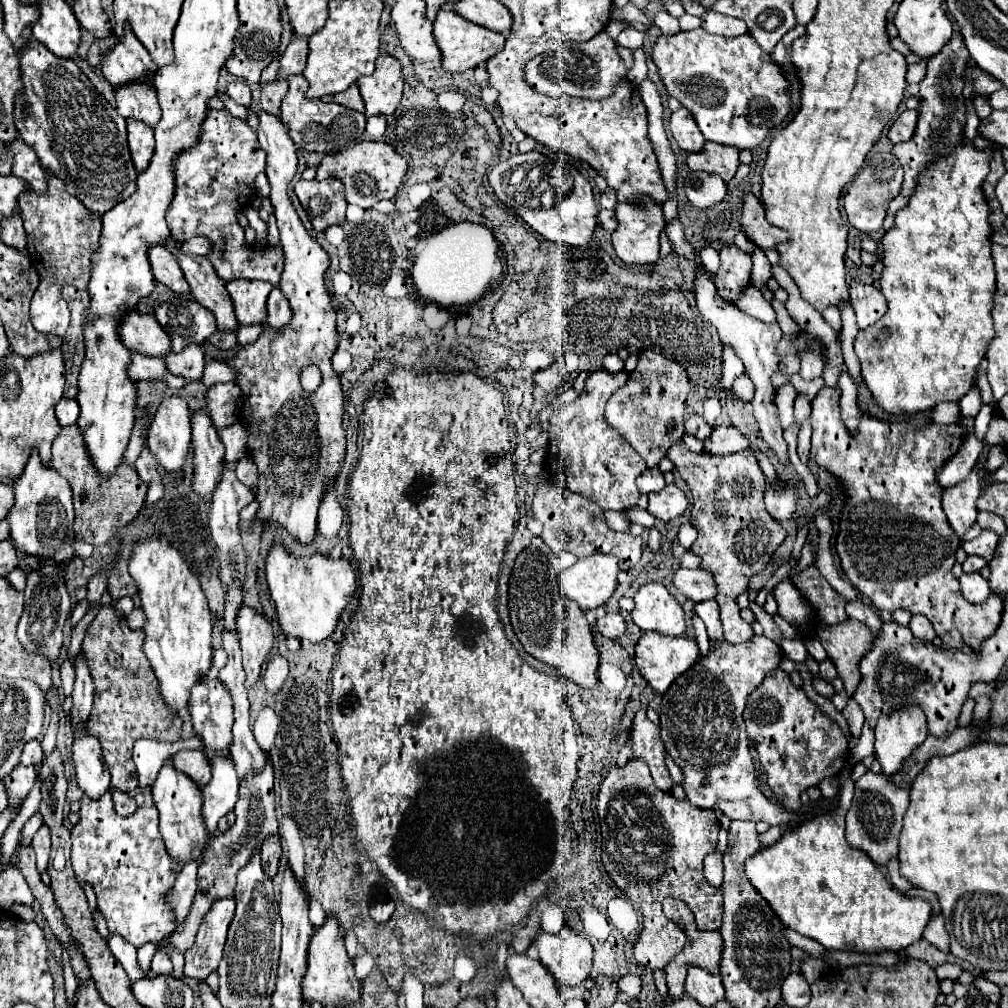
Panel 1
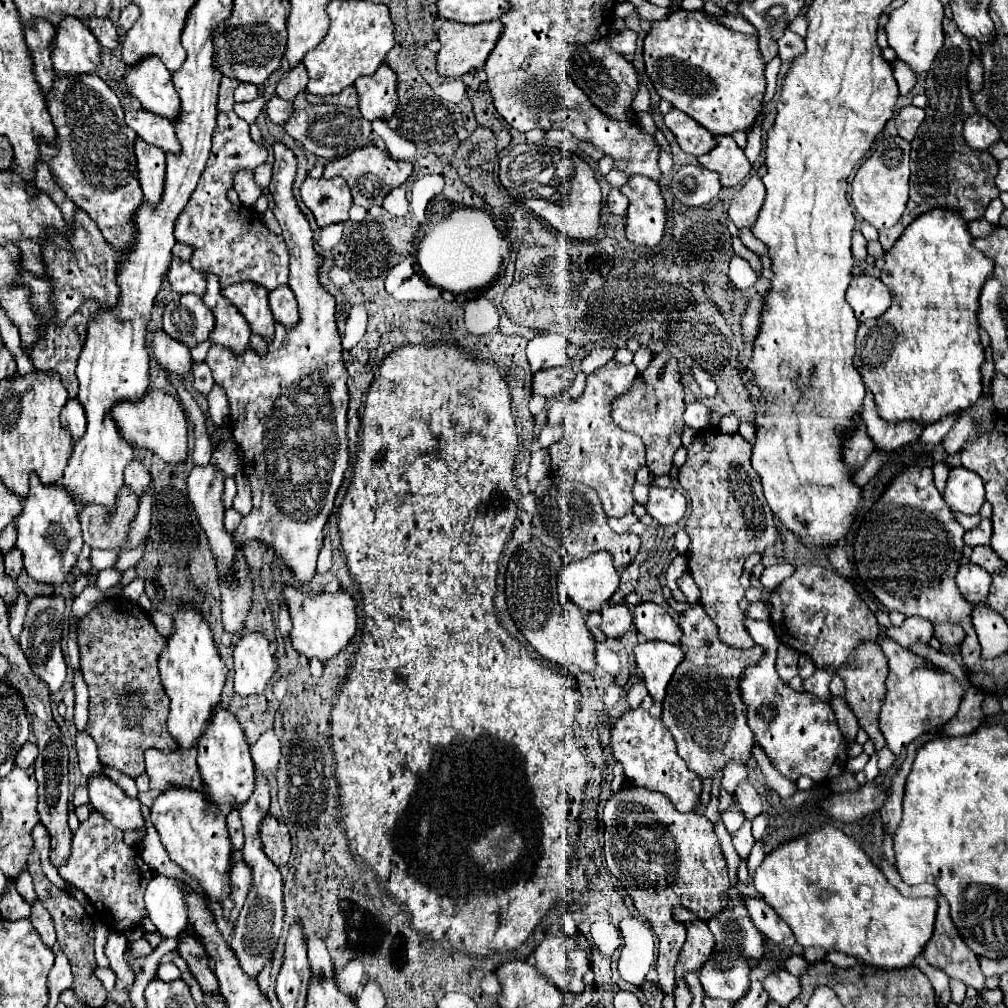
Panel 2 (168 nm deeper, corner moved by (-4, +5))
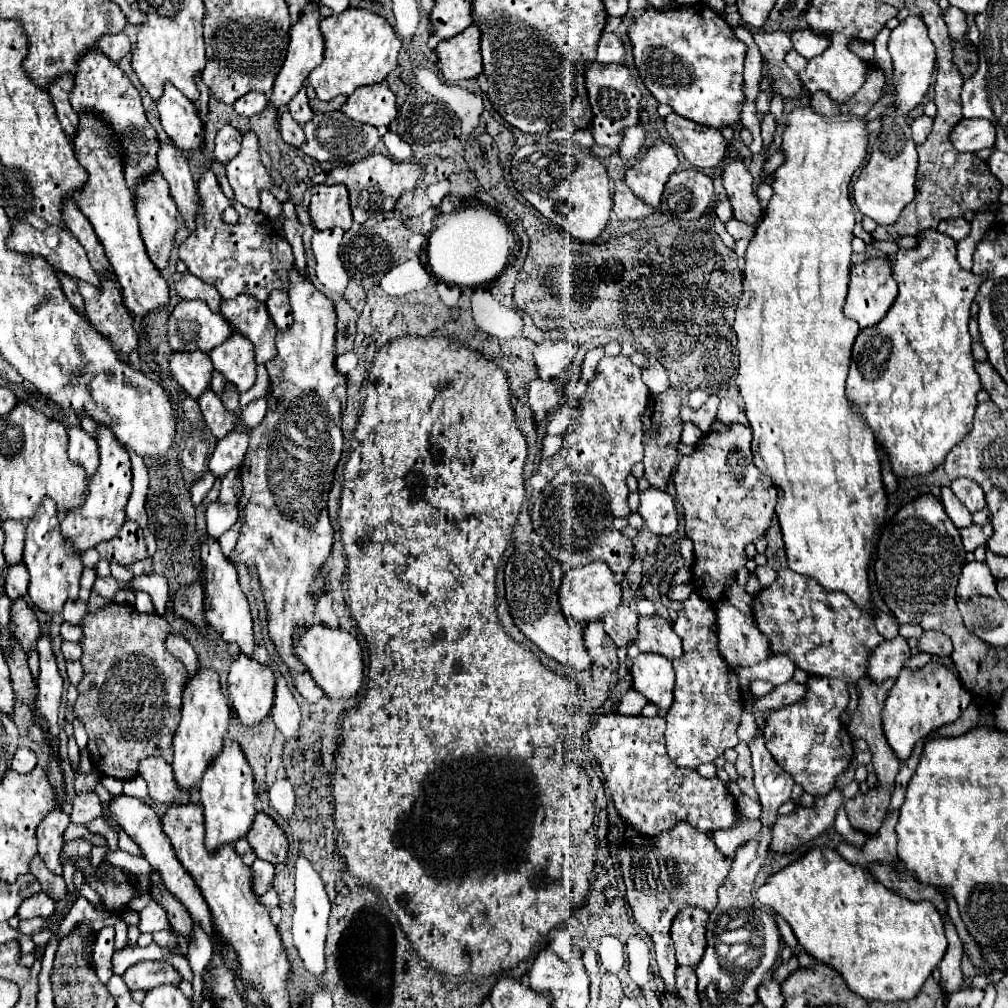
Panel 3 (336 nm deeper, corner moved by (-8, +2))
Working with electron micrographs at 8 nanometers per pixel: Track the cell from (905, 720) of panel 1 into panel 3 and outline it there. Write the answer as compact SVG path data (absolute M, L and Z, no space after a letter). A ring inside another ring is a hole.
M930 661L924 667L910 669L904 667L890 689L884 709L882 709L882 725L888 739L888 745L894 753L906 761L914 749L914 743L926 737L928 733L936 731L942 725L954 723L962 711L972 701L972 695L960 683L960 677L940 661Z

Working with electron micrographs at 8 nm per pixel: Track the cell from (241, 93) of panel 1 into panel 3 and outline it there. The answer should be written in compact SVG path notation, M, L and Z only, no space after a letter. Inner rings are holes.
M252 91L252 93L242 95L240 99L236 99L234 109L236 109L236 113L240 113L240 115L244 115L244 117L250 117L250 115L254 115L254 113L264 111L266 105L268 105L266 95L264 95L264 93Z

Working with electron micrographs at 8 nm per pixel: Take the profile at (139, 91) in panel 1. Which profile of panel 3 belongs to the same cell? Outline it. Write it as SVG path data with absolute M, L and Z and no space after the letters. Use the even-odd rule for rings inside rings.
M160 141L160 149L156 157L158 157L158 169L168 179L168 185L172 189L176 207L184 215L186 227L192 231L192 219L196 213L198 193L196 193L192 175L188 171L188 157L172 141Z

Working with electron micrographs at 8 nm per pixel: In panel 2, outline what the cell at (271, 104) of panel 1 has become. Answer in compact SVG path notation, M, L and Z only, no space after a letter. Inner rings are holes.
M274 96L270 102L268 102L268 118L278 124L278 126L284 126L286 120L292 116L292 104L290 102L284 102L280 100L278 96Z

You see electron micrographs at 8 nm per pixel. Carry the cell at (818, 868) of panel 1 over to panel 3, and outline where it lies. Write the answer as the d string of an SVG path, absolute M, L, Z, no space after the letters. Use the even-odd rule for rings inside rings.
M814 847L802 859L774 873L764 887L756 891L756 897L790 923L798 943L812 957L840 971L848 987L864 999L884 1003L912 999L934 967L938 967L948 945L942 917L930 901L914 903L896 895L892 889L880 885L868 869L850 865L840 853L828 847Z

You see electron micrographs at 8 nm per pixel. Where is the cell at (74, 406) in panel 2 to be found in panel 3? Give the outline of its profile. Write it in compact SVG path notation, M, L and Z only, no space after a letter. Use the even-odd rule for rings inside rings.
M70 427L68 435L68 457L80 463L86 469L86 473L92 475L92 471L96 471L98 467L98 445L94 437L90 437L82 427Z

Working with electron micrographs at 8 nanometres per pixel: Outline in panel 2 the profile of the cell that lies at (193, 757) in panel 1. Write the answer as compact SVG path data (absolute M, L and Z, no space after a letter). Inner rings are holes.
M190 748L188 752L174 750L170 754L148 750L146 774L150 778L150 788L158 792L164 792L170 786L204 792L204 784L196 764L196 748Z

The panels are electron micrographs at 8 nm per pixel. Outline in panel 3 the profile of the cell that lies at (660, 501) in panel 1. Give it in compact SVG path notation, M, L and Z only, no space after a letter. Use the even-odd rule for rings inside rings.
M654 487L640 491L640 509L646 527L656 535L670 535L678 529L678 511L674 499L666 491Z

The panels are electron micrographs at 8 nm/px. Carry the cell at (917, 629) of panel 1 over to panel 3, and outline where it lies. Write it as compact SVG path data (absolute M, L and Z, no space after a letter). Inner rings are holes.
M898 635L876 647L876 651L870 657L868 675L876 681L884 681L886 677L896 677L908 659L910 659L910 645L904 637Z

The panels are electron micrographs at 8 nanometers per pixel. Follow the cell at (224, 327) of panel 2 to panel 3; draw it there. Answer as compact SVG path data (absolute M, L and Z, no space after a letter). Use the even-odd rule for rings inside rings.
M236 329L222 345L210 351L210 359L214 367L222 371L226 381L234 383L240 393L248 391L254 385L256 361L252 343L248 343L248 339L244 339L244 335L240 335Z

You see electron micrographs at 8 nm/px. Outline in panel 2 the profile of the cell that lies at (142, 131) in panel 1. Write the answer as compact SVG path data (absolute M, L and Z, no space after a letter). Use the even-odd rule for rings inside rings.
M136 140L136 162L138 162L138 182L144 192L144 200L150 206L160 202L164 190L164 172L166 172L166 154L146 144L144 140Z

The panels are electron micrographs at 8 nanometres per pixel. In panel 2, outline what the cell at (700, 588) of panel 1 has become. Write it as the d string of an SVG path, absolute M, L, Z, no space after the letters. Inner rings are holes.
M684 572L684 574L678 578L678 586L680 586L680 590L688 596L690 602L698 602L698 600L700 600L700 590L698 590L698 586L694 584L690 572Z

